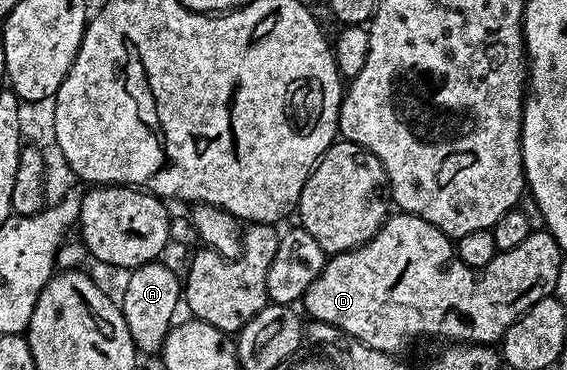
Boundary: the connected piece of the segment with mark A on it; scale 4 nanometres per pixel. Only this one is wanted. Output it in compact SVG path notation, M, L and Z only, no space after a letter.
M162 261L144 263L129 272L129 279L120 306L125 317L135 348L142 354L161 352L163 341L171 328L171 319L176 303L182 298L181 278Z

